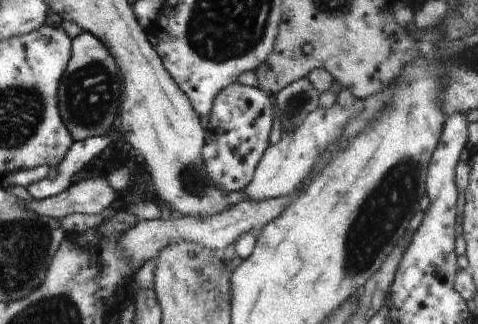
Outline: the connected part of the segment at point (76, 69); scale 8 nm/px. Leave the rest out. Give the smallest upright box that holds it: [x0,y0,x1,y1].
[58,31,123,141]

